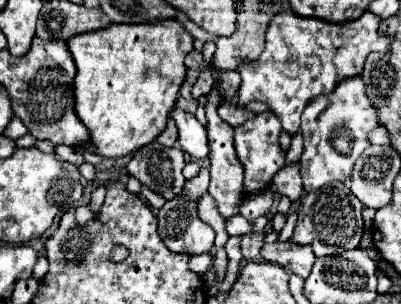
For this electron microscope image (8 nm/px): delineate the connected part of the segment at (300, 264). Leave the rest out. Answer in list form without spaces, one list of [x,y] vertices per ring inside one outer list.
[[[264,243],[260,249],[260,259],[266,263],[276,263],[290,273],[308,279],[316,255],[312,255],[312,247],[288,247],[286,243]]]

